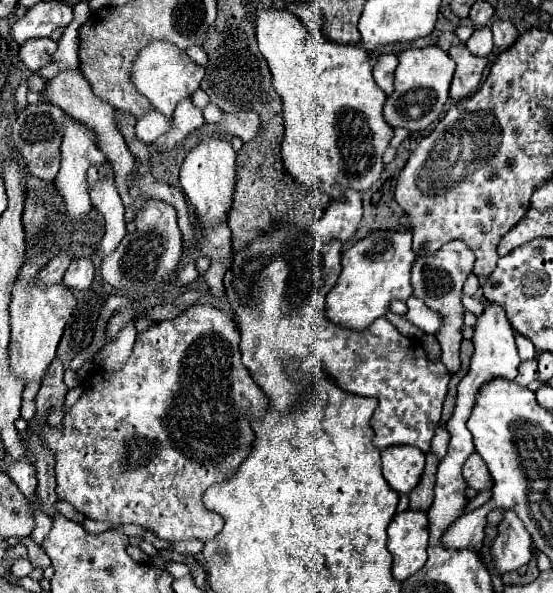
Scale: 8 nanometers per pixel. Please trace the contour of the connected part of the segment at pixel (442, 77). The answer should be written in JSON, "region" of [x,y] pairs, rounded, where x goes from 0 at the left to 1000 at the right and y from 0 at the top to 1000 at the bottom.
{"region":[[[743,79],[722,89],[722,110],[714,116],[714,153],[700,164],[696,201],[707,214],[736,214],[740,221],[772,218],[801,187],[812,167],[812,143],[819,133],[823,103],[794,79]]]}

